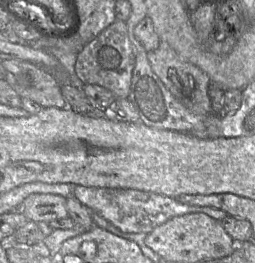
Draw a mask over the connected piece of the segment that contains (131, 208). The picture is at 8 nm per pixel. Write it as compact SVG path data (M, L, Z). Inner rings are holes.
M77 185L72 194L82 205L90 208L124 233L150 233L157 226L169 219L189 213L204 213L221 221L228 214L208 206L190 206L176 198L153 192L123 188L96 188Z

